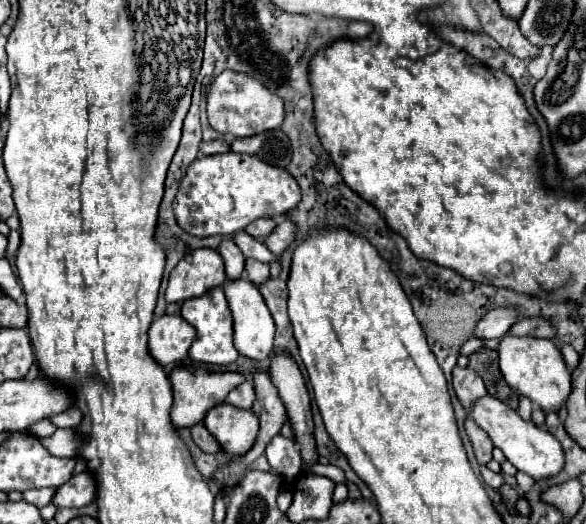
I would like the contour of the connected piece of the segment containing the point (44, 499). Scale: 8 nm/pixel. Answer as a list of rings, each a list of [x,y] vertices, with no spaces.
[[[55,489],[25,491],[25,493],[23,493],[23,499],[25,499],[25,501],[29,501],[31,505],[35,505],[35,507],[45,507],[45,505],[49,505],[49,503],[51,503],[53,495],[55,495]]]

